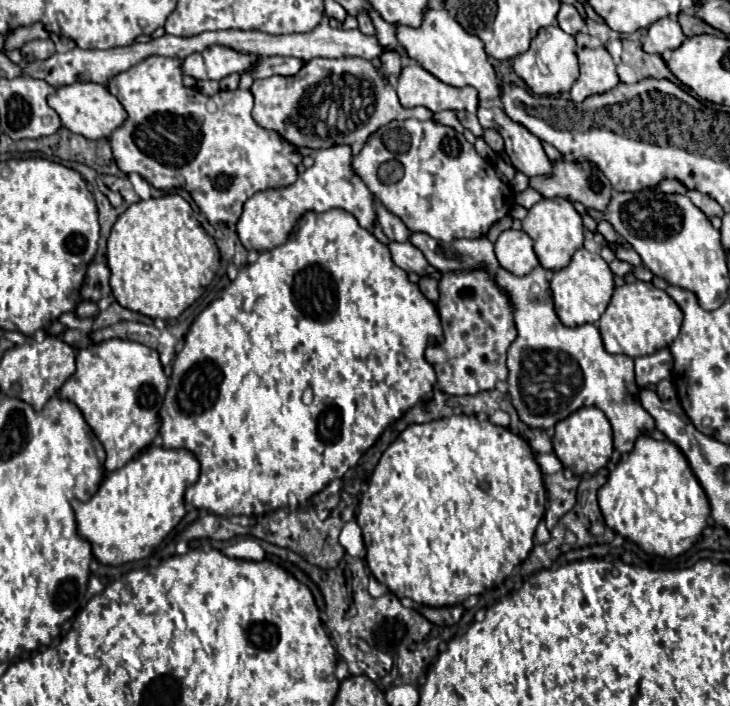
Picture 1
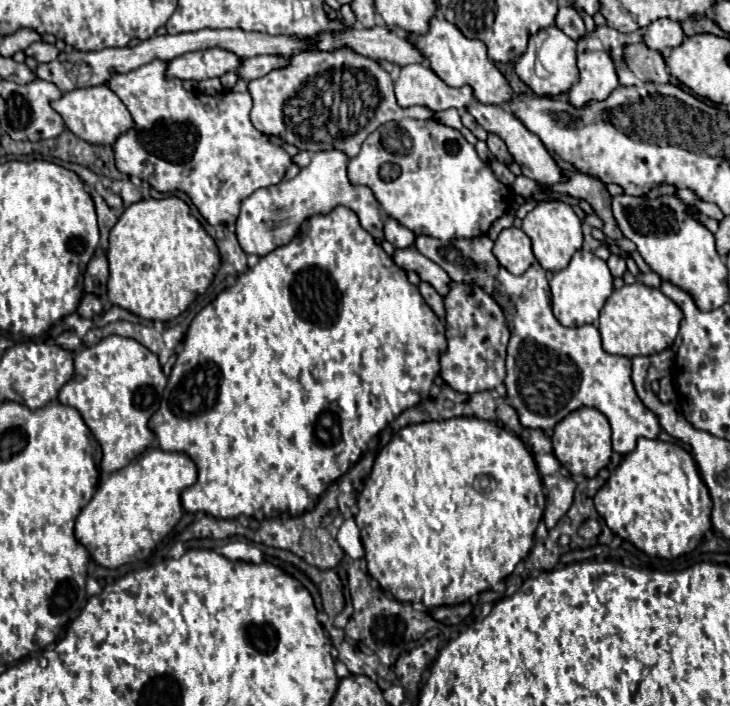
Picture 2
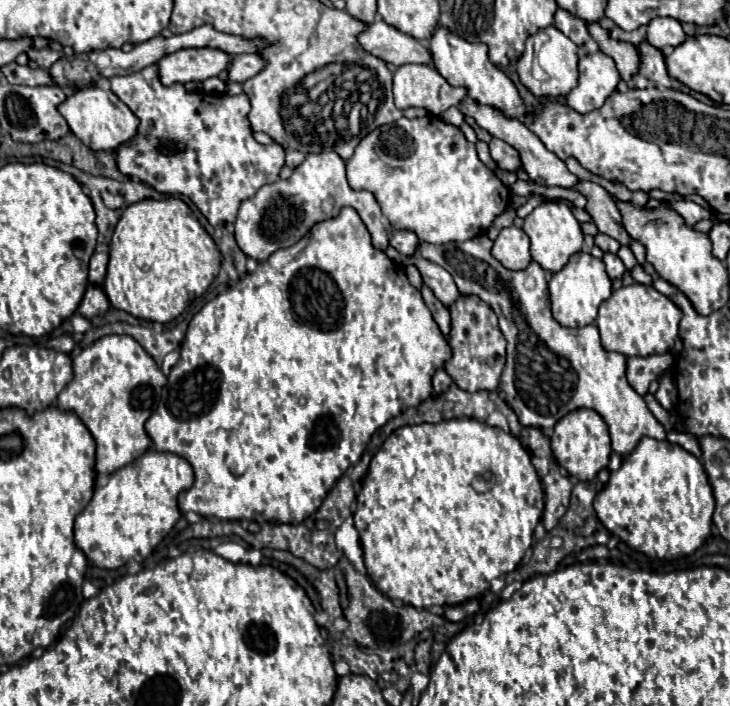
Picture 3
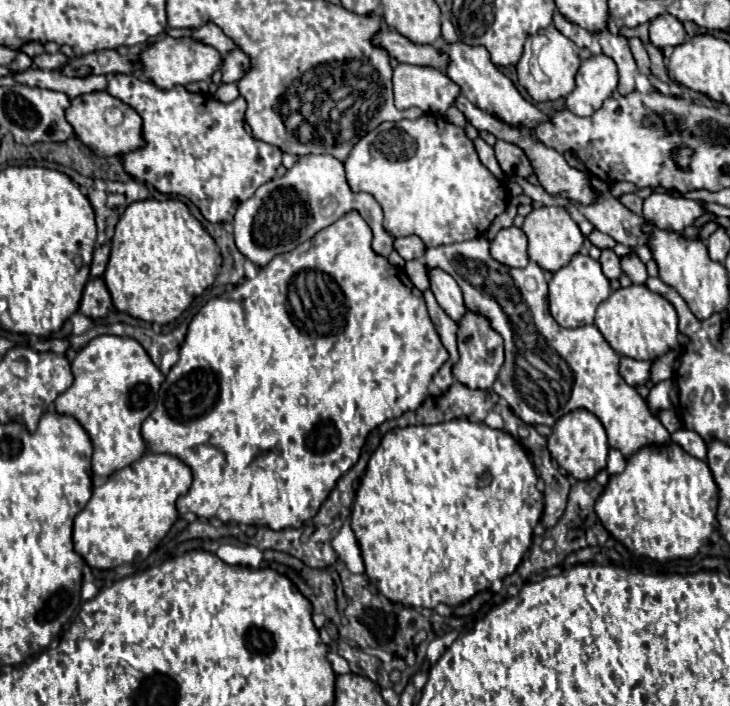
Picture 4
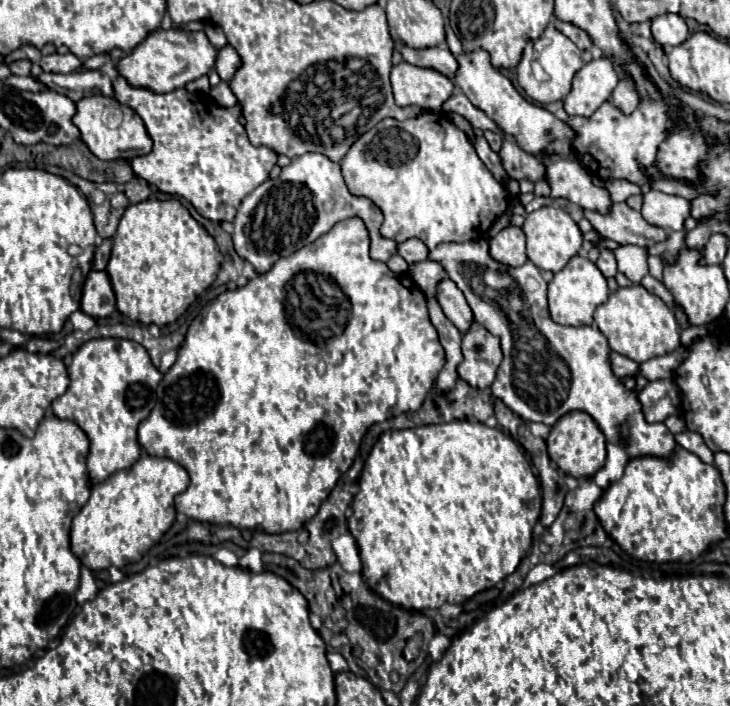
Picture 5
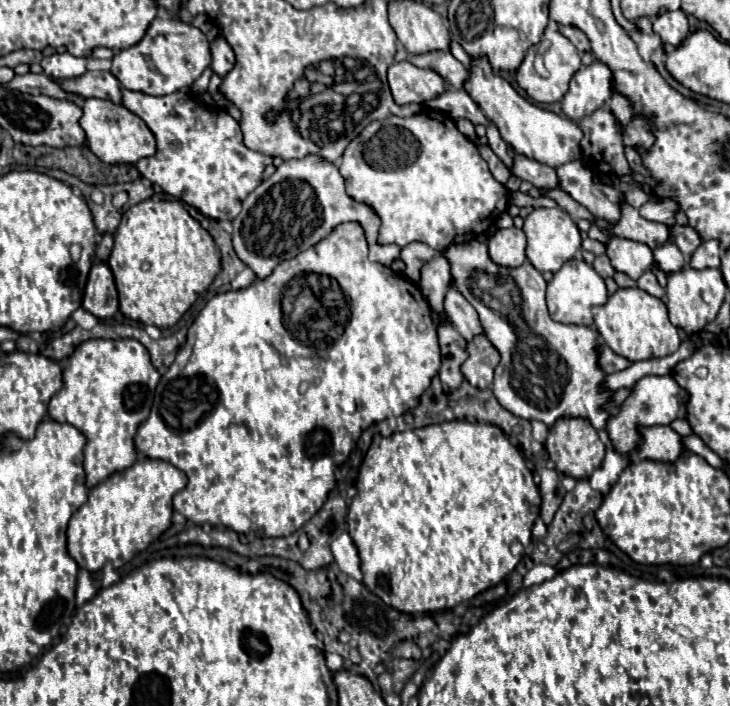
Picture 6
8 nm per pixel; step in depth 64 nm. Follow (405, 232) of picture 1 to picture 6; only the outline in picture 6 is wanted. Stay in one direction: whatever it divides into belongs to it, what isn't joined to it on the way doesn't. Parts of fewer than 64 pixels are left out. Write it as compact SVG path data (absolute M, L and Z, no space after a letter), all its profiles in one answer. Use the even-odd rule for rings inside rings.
M412 242L408 246L402 248L402 260L406 264L406 270L404 270L404 276L418 284L420 282L420 268L430 262L438 252L428 248L428 244L422 244L422 242Z

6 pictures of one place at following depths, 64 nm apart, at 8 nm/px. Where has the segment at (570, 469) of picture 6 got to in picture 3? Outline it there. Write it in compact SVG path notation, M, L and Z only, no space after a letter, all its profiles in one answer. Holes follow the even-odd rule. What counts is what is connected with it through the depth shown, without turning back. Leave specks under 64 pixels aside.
M578 408L576 412L570 412L562 420L558 420L550 442L558 466L562 466L570 476L578 480L592 480L602 468L608 466L608 458L612 454L608 426L604 424L604 420L600 420L600 416L596 416L596 412L588 408Z

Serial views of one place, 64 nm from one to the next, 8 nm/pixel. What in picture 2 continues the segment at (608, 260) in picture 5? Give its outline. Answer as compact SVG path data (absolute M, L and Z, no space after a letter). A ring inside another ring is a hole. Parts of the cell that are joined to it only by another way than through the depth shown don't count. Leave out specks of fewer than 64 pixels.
M610 256L610 258L606 260L606 264L608 264L612 276L622 276L622 274L626 272L626 262L624 262L622 256Z

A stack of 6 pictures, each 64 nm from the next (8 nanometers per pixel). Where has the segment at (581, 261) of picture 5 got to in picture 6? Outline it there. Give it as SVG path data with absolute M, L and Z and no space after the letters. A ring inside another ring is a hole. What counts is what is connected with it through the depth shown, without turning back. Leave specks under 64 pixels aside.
M572 258L568 260L548 282L548 292L546 292L546 304L550 310L550 318L556 322L564 324L580 324L580 326L590 326L594 322L592 308L600 306L608 300L604 280L596 274L596 270L586 264L582 258Z

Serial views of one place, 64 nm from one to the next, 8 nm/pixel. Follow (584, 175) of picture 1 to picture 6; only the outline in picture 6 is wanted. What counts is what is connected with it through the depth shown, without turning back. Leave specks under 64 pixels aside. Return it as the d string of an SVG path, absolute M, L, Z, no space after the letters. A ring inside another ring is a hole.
M624 204L622 208L622 218L616 226L610 226L608 222L604 220L596 220L596 224L610 232L610 234L616 234L620 238L628 238L628 240L636 240L636 242L644 242L648 244L652 250L662 246L668 238L670 238L670 232L668 232L668 226L666 224L660 224L660 222L650 222L650 220L644 220L638 210L634 210L630 204Z

